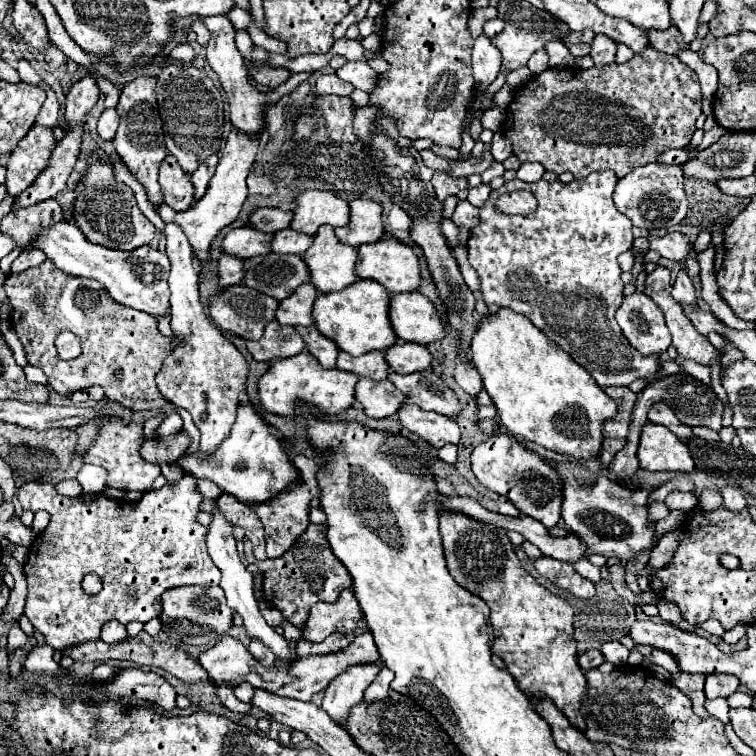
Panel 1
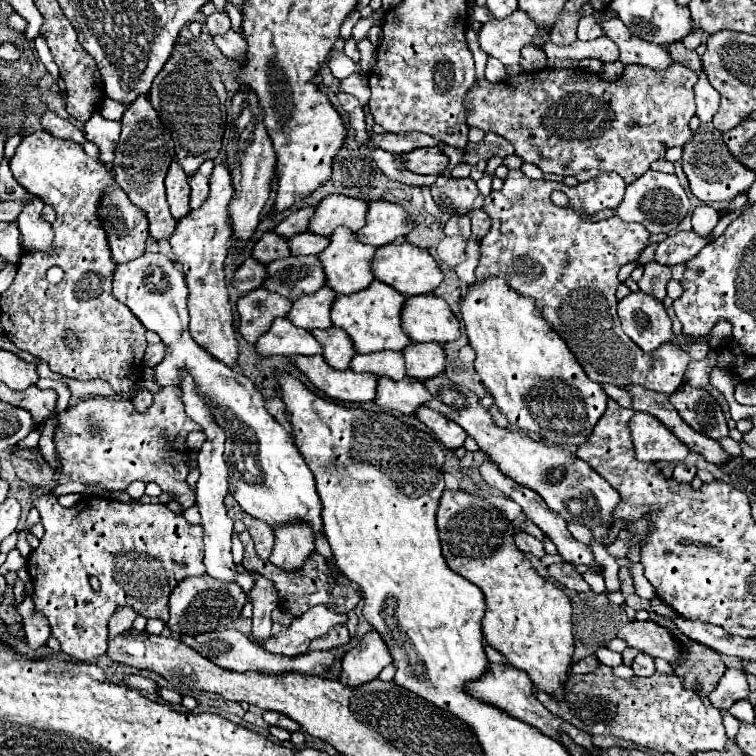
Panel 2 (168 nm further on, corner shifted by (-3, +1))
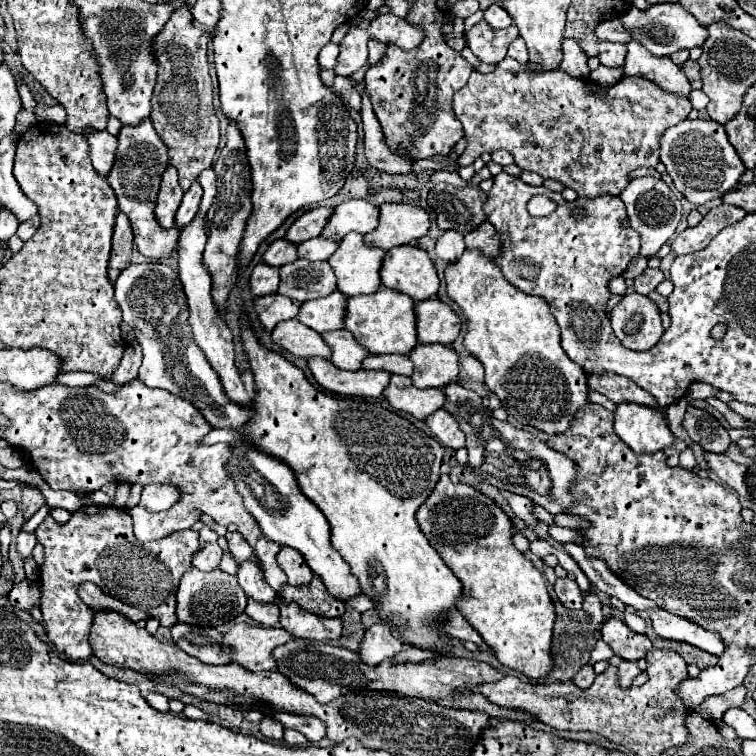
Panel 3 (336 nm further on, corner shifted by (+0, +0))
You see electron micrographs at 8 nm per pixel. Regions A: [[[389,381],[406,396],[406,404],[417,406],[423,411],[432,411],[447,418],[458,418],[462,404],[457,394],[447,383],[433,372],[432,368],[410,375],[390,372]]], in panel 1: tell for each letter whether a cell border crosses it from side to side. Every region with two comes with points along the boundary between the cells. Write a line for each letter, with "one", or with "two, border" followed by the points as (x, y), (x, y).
A: one

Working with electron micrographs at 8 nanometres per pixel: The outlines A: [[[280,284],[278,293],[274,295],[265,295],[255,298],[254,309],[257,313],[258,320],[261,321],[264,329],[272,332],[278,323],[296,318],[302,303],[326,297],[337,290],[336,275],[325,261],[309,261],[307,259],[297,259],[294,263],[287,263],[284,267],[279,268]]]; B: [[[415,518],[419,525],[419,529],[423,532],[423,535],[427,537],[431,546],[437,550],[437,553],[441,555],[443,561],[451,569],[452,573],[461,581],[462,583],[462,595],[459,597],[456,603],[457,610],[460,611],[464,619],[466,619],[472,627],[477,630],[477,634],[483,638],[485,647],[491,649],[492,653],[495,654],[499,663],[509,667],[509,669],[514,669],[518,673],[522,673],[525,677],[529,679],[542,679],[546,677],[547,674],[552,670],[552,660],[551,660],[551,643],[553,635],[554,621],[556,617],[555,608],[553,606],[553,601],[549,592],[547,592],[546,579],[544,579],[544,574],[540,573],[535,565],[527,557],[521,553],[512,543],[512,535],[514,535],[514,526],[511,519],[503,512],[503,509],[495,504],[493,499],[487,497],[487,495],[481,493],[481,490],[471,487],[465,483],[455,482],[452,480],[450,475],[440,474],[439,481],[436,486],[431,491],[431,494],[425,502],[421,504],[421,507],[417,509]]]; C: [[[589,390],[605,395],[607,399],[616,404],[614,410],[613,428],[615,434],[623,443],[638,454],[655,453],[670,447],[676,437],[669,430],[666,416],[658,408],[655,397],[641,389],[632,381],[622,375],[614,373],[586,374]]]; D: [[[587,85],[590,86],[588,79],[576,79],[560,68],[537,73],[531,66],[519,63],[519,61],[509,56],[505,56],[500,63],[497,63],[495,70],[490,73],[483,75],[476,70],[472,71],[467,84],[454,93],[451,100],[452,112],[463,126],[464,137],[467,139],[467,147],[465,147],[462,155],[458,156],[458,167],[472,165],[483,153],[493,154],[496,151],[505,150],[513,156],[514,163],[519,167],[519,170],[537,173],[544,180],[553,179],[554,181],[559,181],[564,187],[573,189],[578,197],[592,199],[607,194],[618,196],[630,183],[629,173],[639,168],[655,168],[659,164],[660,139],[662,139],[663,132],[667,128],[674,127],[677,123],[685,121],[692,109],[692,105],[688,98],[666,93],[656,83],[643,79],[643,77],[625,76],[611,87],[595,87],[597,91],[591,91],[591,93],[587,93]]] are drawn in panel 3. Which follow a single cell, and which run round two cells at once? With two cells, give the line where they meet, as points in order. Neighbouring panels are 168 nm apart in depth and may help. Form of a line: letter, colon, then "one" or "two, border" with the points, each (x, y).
A: two, border (278, 292), (290, 296), (301, 303)
B: one
C: two, border (616, 404), (623, 401), (636, 402), (652, 408), (658, 408)
D: one

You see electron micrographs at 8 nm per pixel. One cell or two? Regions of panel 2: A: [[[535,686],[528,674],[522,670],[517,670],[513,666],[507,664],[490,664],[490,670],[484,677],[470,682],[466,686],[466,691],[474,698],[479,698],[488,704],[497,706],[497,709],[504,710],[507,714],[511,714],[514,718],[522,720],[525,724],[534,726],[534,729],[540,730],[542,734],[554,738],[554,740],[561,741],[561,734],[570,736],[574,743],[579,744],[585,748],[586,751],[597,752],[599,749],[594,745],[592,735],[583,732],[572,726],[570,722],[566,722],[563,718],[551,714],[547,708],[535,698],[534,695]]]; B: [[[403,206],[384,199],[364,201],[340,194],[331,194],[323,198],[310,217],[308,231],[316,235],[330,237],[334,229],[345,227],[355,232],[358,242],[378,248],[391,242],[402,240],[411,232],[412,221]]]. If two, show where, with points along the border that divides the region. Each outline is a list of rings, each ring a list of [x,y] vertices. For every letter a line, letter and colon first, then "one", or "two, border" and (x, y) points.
A: one
B: two, border (368, 202), (365, 221), (357, 232)

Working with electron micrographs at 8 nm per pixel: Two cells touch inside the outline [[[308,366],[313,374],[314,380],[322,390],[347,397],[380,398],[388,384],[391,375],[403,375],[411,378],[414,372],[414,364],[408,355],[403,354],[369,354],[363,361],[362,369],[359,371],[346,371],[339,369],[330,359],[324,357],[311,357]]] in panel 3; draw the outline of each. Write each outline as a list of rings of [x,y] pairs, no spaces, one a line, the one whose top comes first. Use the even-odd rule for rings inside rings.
[[[369,354],[363,361],[362,368],[367,370],[382,370],[394,375],[411,378],[414,364],[408,355],[403,354]]]
[[[311,357],[308,359],[308,366],[313,374],[314,380],[318,383],[322,390],[347,397],[364,398],[380,398],[388,384],[390,383],[391,372],[382,370],[367,370],[365,368],[359,371],[346,371],[339,369],[330,359],[324,357]]]

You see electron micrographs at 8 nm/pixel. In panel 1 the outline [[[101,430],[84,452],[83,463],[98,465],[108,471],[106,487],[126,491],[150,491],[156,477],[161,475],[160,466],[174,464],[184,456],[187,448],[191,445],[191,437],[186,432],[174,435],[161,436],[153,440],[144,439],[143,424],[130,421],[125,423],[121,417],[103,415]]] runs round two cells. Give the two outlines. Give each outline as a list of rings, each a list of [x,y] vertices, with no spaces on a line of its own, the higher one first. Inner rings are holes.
[[[103,415],[101,430],[84,452],[83,463],[98,465],[108,471],[106,487],[126,491],[139,491],[145,493],[150,491],[156,477],[161,475],[161,468],[157,463],[151,463],[140,454],[141,446],[144,443],[143,424],[130,421],[125,423],[121,417]]]
[[[186,432],[161,436],[153,440],[144,440],[140,454],[143,459],[157,463],[159,466],[163,463],[174,464],[184,456],[191,443],[191,437]]]

